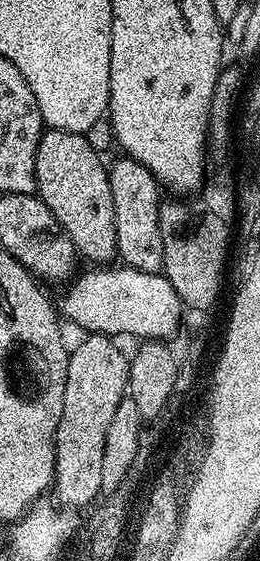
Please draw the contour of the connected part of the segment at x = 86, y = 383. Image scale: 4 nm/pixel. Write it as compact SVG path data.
M87 334L76 348L70 349L67 357L67 377L65 378L65 406L61 410L61 422L55 431L55 479L53 493L64 504L62 507L83 508L94 505L100 499L101 458L105 458L105 434L113 422L117 406L128 395L131 366L128 353L123 353L115 345L112 337L102 334Z

